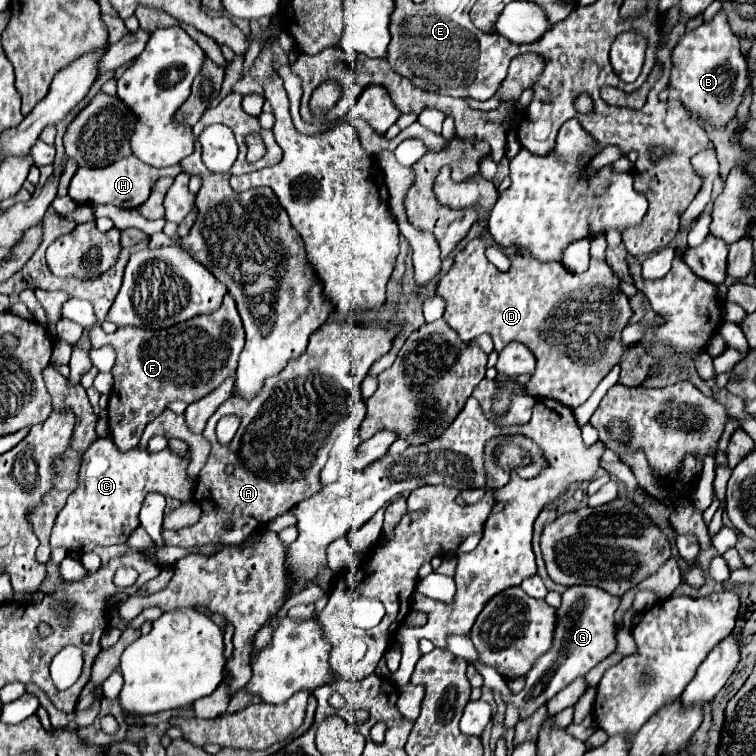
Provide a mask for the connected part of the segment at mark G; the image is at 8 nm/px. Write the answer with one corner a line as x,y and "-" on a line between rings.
570,586
562,594
562,606
558,606
558,624
556,624
556,636
554,636
554,648
542,656
534,668
526,676
526,686
522,692
514,694
506,680
498,676
492,668
486,668
478,662
476,650
472,646
472,640
460,640
460,636
448,636
446,644
448,650
456,656
462,656
464,660
472,662
476,670
484,676
484,686
490,690
500,692
502,700
506,704
512,704
520,712
520,720
528,720
540,706
544,706
552,696
556,696
560,690
564,690
570,682
584,676
590,668
594,668
600,660
610,656
616,648
616,624
614,624
614,612
620,606
620,598
604,592
596,586

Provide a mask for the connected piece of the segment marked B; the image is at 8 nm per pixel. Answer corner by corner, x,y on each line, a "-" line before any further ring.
718,12
712,22
704,22
696,30
686,30
672,50
672,62
670,86
678,90
680,102
694,118
706,118
716,126
734,118
742,90
746,90
748,66
740,52
740,42
732,34
724,12

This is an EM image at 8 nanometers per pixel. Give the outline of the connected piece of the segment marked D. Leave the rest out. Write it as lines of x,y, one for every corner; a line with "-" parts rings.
486,232
470,240
468,246
456,254
450,272
440,278
436,294
446,302
444,320
464,342
490,332
498,352
516,340
526,344
534,356
538,356
538,370
526,384
532,396
548,396
568,408
578,408
590,398
594,388
616,362
622,362
620,382
626,386
640,386
646,376
652,374
654,358
650,358
642,346
628,350
620,344
620,332
628,324
632,312
626,294
622,294
618,286
610,288
612,282
604,284
604,278
596,278
594,274
592,280
600,280
594,288
600,288
600,292
606,294
598,294
598,300
582,298
580,274
568,272
560,262
542,264
528,252
510,248
506,254
512,266
508,272
502,272
488,262
488,246
498,244

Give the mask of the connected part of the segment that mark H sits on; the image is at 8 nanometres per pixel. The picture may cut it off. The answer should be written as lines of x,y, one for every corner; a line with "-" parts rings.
130,154
104,168
78,168
70,182
68,196
78,204
112,204
112,206
130,210
130,208
138,208
150,198
152,186
158,178
162,176
174,178
178,172
182,172
180,164
174,164
168,168
152,168
150,164
144,164
134,154

